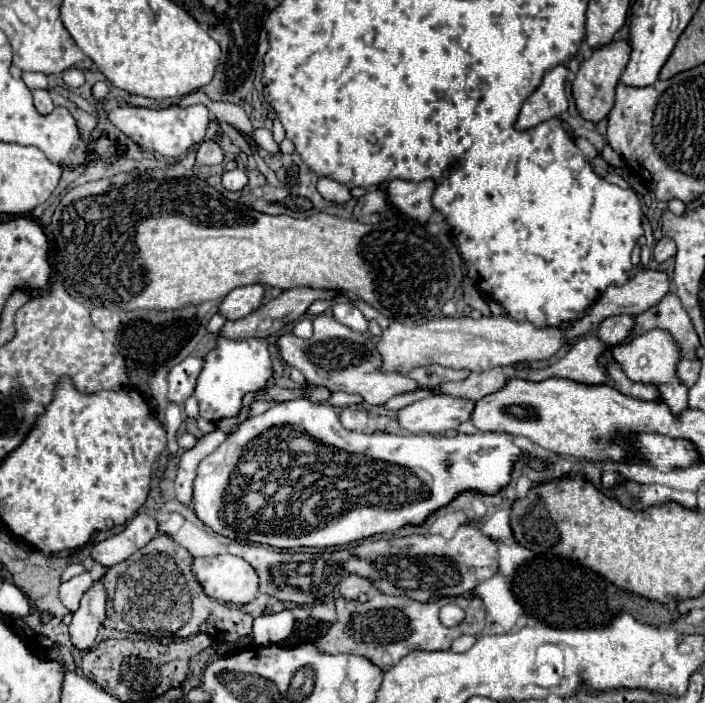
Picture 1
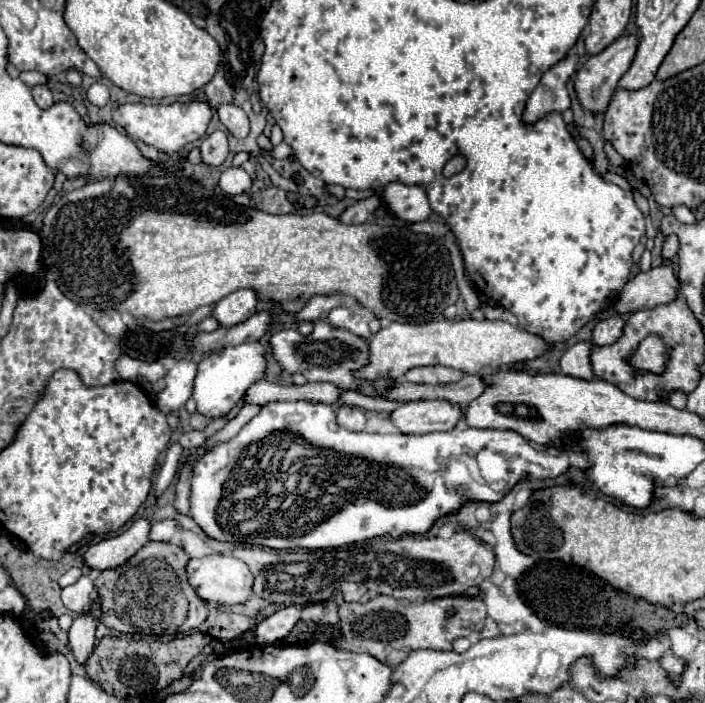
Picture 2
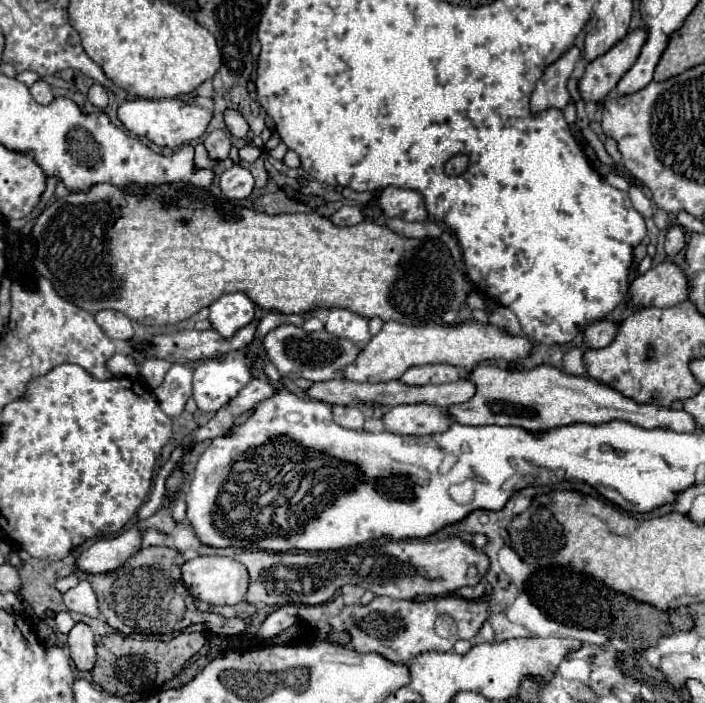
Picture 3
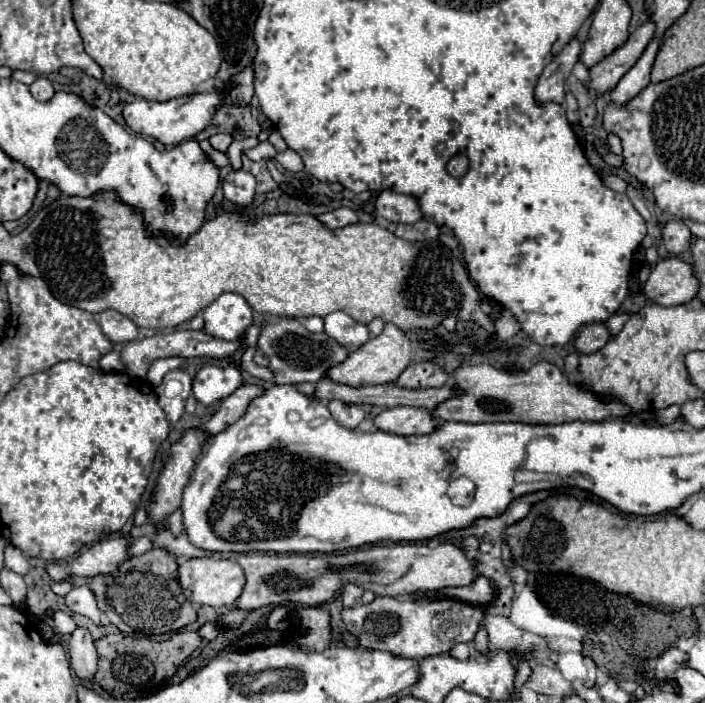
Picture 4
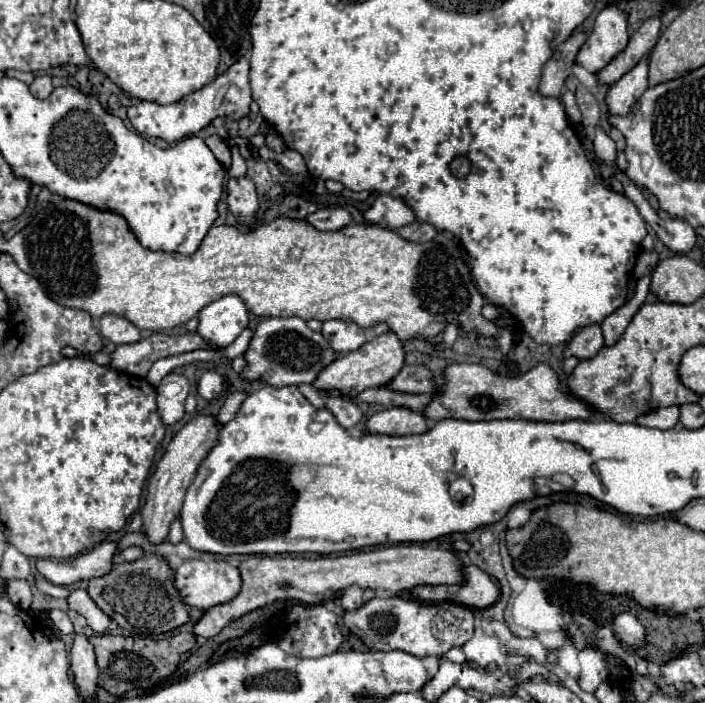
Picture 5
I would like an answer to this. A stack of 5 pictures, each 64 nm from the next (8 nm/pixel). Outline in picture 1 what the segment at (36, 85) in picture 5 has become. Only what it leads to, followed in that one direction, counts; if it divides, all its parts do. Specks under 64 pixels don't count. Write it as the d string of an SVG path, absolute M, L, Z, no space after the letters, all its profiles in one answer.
M34 90L32 96L34 96L34 106L36 106L36 110L38 110L40 114L48 114L48 112L54 110L54 104L52 104L52 100L50 100L48 90Z

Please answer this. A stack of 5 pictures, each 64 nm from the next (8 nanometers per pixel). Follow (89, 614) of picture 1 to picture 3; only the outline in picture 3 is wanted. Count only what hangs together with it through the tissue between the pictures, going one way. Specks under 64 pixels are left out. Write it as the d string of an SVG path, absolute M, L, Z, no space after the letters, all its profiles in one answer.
M76 624L68 634L70 658L78 670L90 672L96 662L96 640L86 624Z

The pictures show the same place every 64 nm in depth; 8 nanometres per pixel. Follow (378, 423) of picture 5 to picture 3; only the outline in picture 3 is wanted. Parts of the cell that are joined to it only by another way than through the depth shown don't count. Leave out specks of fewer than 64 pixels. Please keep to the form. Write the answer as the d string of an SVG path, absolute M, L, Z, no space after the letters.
M406 404L390 408L382 416L384 428L402 436L426 436L444 432L452 424L450 416L442 408L432 408L430 404Z

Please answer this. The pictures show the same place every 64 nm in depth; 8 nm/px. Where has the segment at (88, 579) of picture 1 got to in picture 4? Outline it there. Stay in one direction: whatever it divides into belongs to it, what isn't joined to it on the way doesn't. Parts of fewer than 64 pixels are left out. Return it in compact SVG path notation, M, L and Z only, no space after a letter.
M88 586L72 588L72 592L66 596L66 604L72 612L78 612L86 618L90 618L96 626L102 626L102 612L96 606L96 600Z

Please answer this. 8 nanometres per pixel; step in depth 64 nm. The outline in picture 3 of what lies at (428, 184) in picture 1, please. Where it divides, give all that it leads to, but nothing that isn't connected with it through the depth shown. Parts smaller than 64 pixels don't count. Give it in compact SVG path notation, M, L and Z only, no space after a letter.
M388 186L382 190L382 196L378 198L380 210L388 218L402 218L406 222L420 222L426 220L428 212L424 208L424 200L414 190L402 190Z

